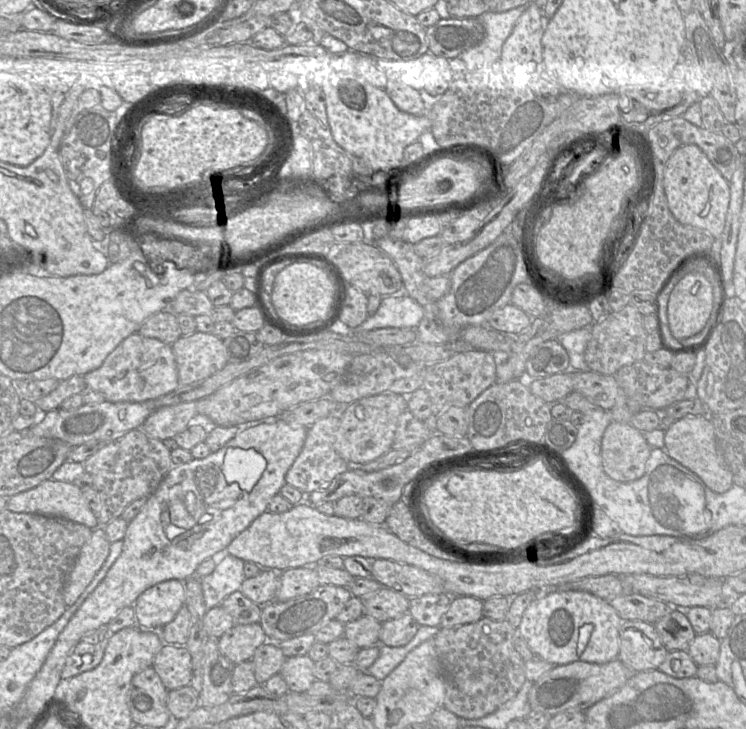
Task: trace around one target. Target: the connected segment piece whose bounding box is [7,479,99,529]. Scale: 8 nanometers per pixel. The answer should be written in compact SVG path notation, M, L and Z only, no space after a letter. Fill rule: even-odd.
M52 479L45 480L34 488L9 497L7 509L16 513L62 517L83 524L91 529L99 527L97 518L87 504L82 491L73 483L55 481Z

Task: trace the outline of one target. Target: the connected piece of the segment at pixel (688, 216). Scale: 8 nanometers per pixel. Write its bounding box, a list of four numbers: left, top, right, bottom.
[663,145,730,239]

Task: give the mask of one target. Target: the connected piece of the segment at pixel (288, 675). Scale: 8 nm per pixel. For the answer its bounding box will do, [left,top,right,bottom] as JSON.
[279,655,315,692]

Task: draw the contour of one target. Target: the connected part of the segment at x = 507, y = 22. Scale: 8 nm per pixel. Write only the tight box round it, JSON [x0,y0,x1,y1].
[459,5,527,72]

